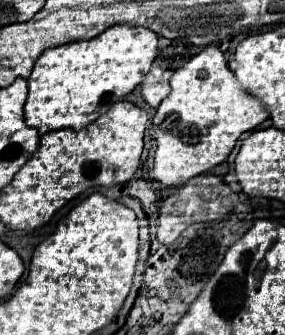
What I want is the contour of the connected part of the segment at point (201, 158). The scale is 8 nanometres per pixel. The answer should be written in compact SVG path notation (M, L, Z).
M205 47L197 53L191 61L179 67L171 77L171 93L161 101L157 113L153 117L153 131L155 131L155 165L153 177L163 185L185 185L189 179L211 171L215 165L223 163L231 149L235 147L241 133L259 127L269 117L269 111L253 99L247 91L237 87L233 71L227 67L227 59L219 47Z

